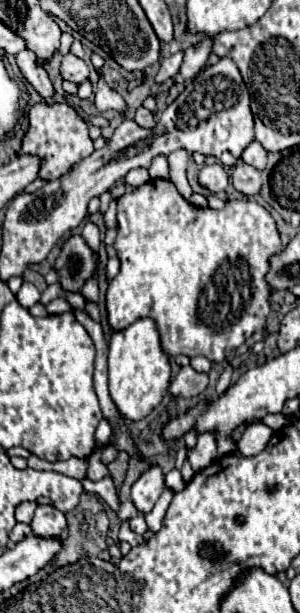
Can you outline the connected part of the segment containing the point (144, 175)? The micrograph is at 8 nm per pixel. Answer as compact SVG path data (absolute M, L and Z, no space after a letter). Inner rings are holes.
M136 168L136 170L130 170L128 174L126 174L126 184L130 184L130 186L140 186L140 184L146 184L150 180L150 176L148 176L148 170L146 168Z

